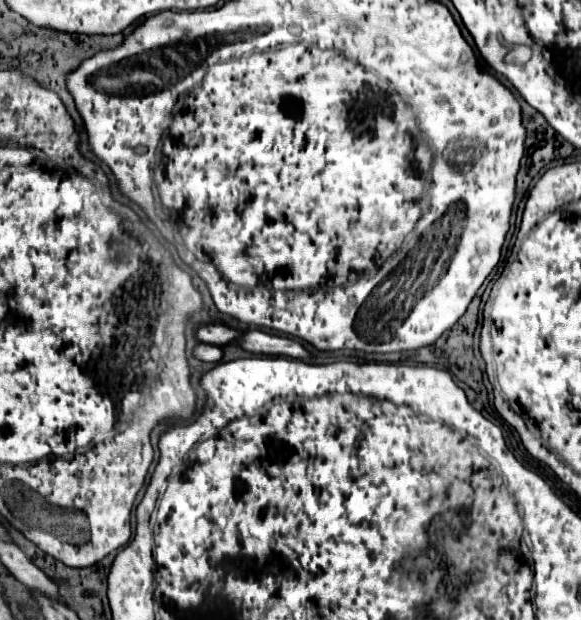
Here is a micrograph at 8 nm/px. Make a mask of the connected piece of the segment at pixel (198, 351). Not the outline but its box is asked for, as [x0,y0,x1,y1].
[195,344,223,362]

